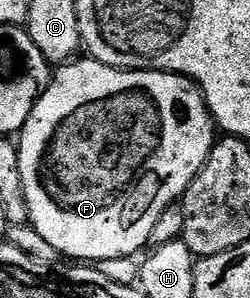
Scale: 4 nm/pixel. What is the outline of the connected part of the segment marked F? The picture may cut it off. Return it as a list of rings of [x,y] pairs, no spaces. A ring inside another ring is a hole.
[[[73,60],[61,65],[57,69],[60,71],[51,75],[18,135],[20,176],[24,203],[28,209],[28,222],[37,234],[42,236],[42,240],[46,240],[47,244],[56,249],[57,255],[65,259],[97,264],[115,258],[132,258],[138,255],[136,253],[140,249],[148,246],[148,237],[158,216],[162,216],[168,206],[175,206],[183,199],[188,185],[206,164],[213,146],[218,141],[218,127],[212,121],[212,114],[204,103],[204,95],[200,93],[199,86],[189,78],[183,78],[181,74],[168,74],[164,70],[116,70],[95,60],[80,61]]]

